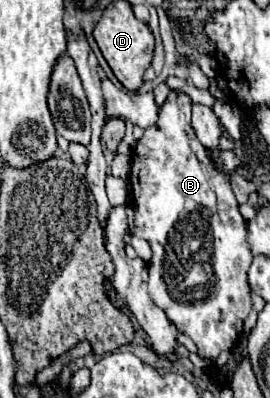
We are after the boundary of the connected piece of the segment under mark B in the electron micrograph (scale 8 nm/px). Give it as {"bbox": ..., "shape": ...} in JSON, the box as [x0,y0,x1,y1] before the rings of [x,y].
{"bbox":[129,91,253,359],"shape":[[[171,91],[167,101],[163,103],[163,107],[159,109],[159,121],[155,125],[147,127],[143,137],[135,143],[129,181],[131,181],[131,193],[133,193],[131,205],[133,205],[133,213],[135,213],[135,235],[147,239],[151,249],[153,249],[153,259],[149,263],[149,295],[151,295],[153,303],[167,313],[167,317],[179,327],[181,333],[189,335],[195,341],[201,357],[213,359],[221,351],[231,351],[235,341],[239,339],[239,335],[243,331],[243,321],[247,319],[247,315],[251,313],[251,307],[253,307],[251,291],[247,287],[247,267],[251,265],[253,255],[251,255],[251,249],[249,249],[249,243],[247,243],[247,225],[245,225],[245,219],[241,217],[241,213],[237,209],[237,199],[235,199],[235,193],[233,193],[233,189],[231,189],[231,185],[227,181],[227,175],[219,173],[215,169],[211,157],[207,155],[207,149],[195,137],[195,131],[191,127],[191,97],[187,93]]]}

